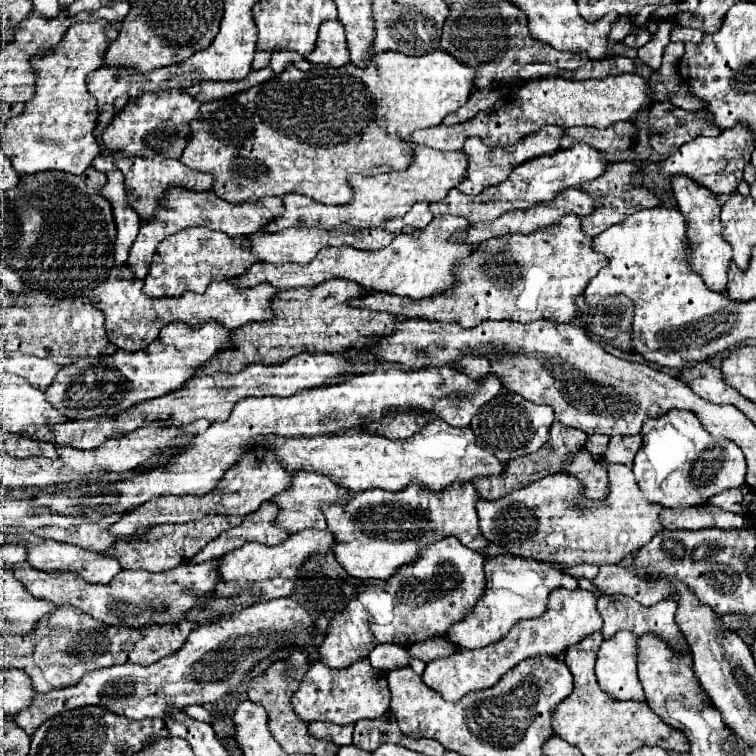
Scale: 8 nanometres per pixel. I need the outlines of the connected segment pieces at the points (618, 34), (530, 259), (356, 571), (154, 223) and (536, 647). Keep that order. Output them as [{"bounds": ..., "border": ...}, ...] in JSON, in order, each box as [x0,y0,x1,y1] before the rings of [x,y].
[{"bounds":[610,14,630,42],"border":[[[624,14],[624,16],[620,16],[616,22],[614,22],[614,26],[612,26],[612,30],[610,30],[610,40],[612,42],[622,42],[624,38],[626,38],[626,34],[630,34],[630,14]]]},{"bounds":[354,214,608,328],"border":[[[570,214],[570,216],[564,216],[560,224],[554,224],[554,228],[542,228],[530,236],[516,234],[516,236],[502,236],[502,238],[492,238],[488,242],[482,242],[476,248],[476,252],[472,252],[472,256],[468,256],[466,260],[462,260],[458,264],[456,274],[460,278],[460,284],[446,290],[446,292],[440,292],[440,294],[434,294],[434,296],[422,298],[422,300],[394,296],[388,292],[374,292],[370,296],[356,300],[354,304],[360,308],[376,310],[376,312],[390,312],[400,318],[422,318],[422,320],[436,320],[442,324],[460,322],[464,328],[472,328],[472,326],[480,324],[482,320],[572,322],[578,314],[576,298],[584,294],[586,284],[606,264],[608,264],[608,258],[604,254],[598,254],[592,250],[592,238],[582,232],[580,218]]]},{"bounds":[322,482,488,580],"border":[[[472,482],[452,484],[446,492],[434,494],[418,484],[410,484],[402,492],[386,490],[366,490],[356,492],[348,502],[322,504],[328,530],[334,534],[336,542],[332,552],[340,566],[358,580],[388,580],[398,572],[398,568],[412,564],[418,550],[446,538],[454,536],[464,546],[484,552],[488,540],[478,528],[476,516],[478,494]]]},{"bounds":[128,188,284,280],"border":[[[172,188],[172,190],[166,192],[166,196],[162,200],[162,208],[158,210],[158,214],[152,220],[142,222],[138,238],[130,248],[128,266],[132,268],[132,272],[138,278],[144,280],[158,244],[162,240],[166,240],[168,236],[172,236],[174,232],[180,232],[180,230],[192,228],[192,226],[208,226],[210,230],[224,232],[232,238],[248,236],[248,234],[264,230],[266,224],[270,224],[270,220],[276,220],[274,214],[266,214],[266,208],[282,208],[282,206],[284,204],[282,204],[280,198],[262,198],[256,204],[230,204],[230,202],[218,198],[212,190],[210,192],[188,192],[188,190],[182,190],[182,188]]]},{"bounds":[422,588,602,702],"border":[[[558,588],[550,594],[548,610],[544,612],[542,618],[522,620],[514,624],[514,628],[504,640],[494,642],[490,646],[478,650],[460,650],[448,658],[438,658],[434,662],[428,662],[422,680],[426,682],[426,686],[442,694],[446,700],[456,702],[468,692],[492,688],[508,670],[512,670],[516,664],[520,664],[526,658],[562,656],[570,646],[582,642],[586,636],[594,632],[600,632],[600,628],[602,628],[602,618],[596,612],[596,598],[592,592],[586,592],[582,588],[576,590]]]}]

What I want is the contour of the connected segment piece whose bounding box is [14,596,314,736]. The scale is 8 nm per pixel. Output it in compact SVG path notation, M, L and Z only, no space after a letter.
M284 596L258 602L230 618L220 618L218 622L198 626L190 632L186 644L176 654L166 656L152 666L110 666L86 674L76 686L38 694L26 712L18 712L14 716L14 722L32 736L36 728L50 716L90 704L104 706L134 720L162 718L174 710L184 710L190 704L214 704L232 694L242 684L242 678L248 676L264 658L276 650L290 644L312 644L312 632L314 620L310 620L306 608L294 598Z

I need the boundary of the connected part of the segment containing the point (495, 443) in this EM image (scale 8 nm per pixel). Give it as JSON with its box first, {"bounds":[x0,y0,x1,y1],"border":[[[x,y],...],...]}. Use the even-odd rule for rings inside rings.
{"bounds":[470,392,554,462],"border":[[[502,392],[490,404],[484,404],[478,412],[478,416],[470,422],[470,428],[482,448],[486,452],[492,452],[498,460],[508,462],[522,454],[534,454],[544,446],[544,442],[550,436],[550,426],[554,422],[554,410],[550,406],[534,404],[518,394]]]}

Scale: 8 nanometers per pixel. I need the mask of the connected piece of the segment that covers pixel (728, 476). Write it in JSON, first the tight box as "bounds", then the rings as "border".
{"bounds":[632,410,746,510],"border":[[[670,410],[664,416],[644,422],[642,448],[634,458],[632,470],[646,500],[680,510],[700,506],[722,490],[742,488],[746,462],[742,450],[734,442],[710,436],[694,414]]]}

